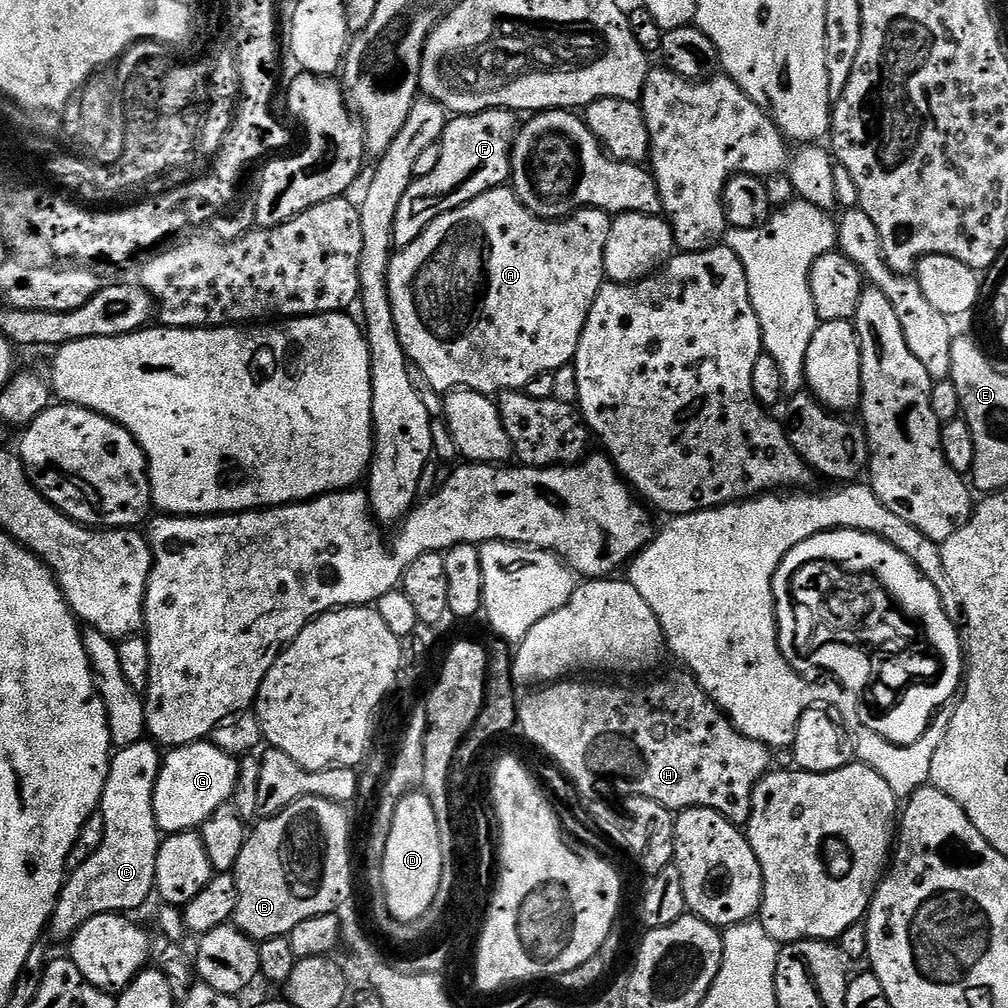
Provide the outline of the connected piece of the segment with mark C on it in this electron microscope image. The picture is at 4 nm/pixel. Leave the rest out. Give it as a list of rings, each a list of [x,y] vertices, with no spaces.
[[[148,738],[119,749],[111,757],[98,809],[98,817],[100,816],[101,822],[104,823],[104,837],[101,838],[100,845],[73,872],[71,869],[63,888],[60,889],[60,897],[56,899],[56,906],[50,917],[50,932],[52,928],[54,939],[67,941],[77,929],[95,916],[107,912],[131,913],[131,908],[142,907],[147,902],[148,895],[153,895],[152,875],[156,869],[162,833],[156,827],[156,819],[152,816],[152,785],[155,784],[156,774],[160,771],[161,759],[161,749]]]

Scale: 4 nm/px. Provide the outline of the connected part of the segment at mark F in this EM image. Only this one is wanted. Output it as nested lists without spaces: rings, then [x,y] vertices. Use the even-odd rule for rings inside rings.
[[[491,108],[469,116],[453,115],[445,126],[444,132],[440,135],[438,141],[440,157],[434,170],[430,170],[430,174],[425,176],[415,177],[412,184],[402,194],[402,200],[398,202],[396,221],[392,224],[395,243],[400,246],[408,244],[424,231],[424,227],[434,217],[462,207],[466,202],[482,195],[483,192],[488,192],[491,188],[507,185],[512,175],[512,142],[516,139],[517,131],[517,117],[506,108]]]

